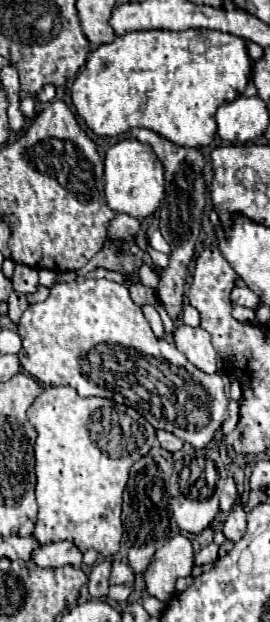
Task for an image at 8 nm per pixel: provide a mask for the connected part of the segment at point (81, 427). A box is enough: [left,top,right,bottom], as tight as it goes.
[27,385,153,559]

